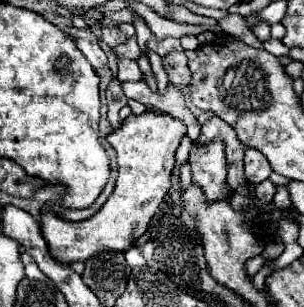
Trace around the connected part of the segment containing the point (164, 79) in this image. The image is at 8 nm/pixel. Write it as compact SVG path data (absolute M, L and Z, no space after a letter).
M149 50L146 55L151 63L156 81L158 82L158 91L163 94L169 85L169 81L168 76L166 75L166 71L162 65L162 58L152 50Z

